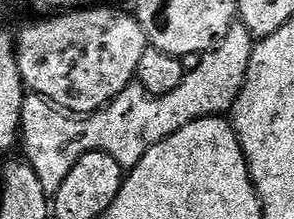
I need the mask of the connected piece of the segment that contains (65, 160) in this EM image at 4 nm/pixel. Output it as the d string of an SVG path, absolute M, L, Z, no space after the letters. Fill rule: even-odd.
M240 21L233 23L227 35L215 48L203 54L196 70L186 73L183 82L167 95L151 97L139 84L128 85L121 94L96 113L74 115L52 105L43 95L26 92L21 112L19 149L24 160L39 178L43 191L50 195L63 187L63 179L71 175L71 167L88 153L106 153L128 171L147 155L155 143L175 135L195 119L220 116L232 110L250 65L255 39Z

